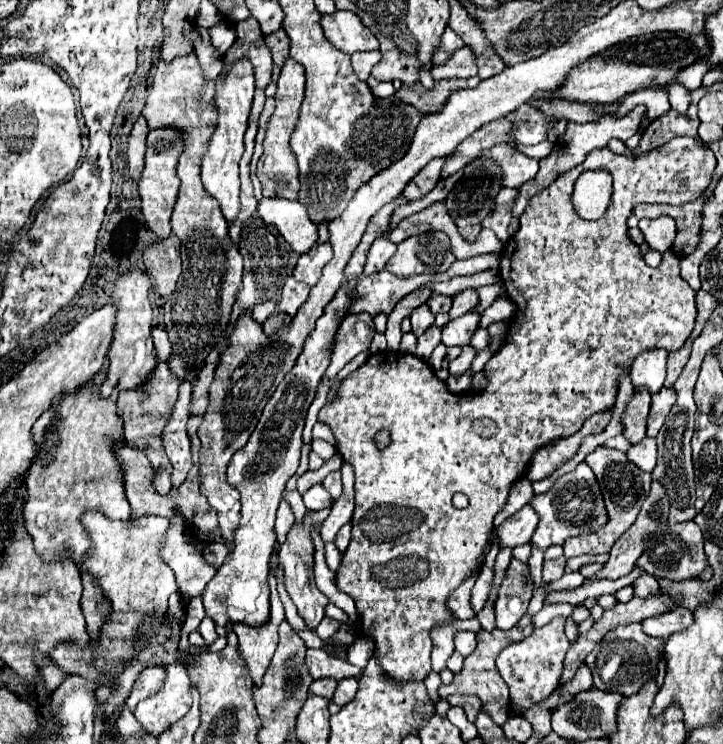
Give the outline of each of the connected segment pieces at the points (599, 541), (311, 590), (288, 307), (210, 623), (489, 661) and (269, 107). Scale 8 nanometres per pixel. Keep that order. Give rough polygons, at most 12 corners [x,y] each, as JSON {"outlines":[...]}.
{"outlines":[[[622,450],[586,464],[608,506],[598,534],[568,538],[564,558],[604,554],[636,520],[652,482]],[[308,510],[280,546],[284,588],[312,630],[328,598],[314,582],[314,542],[328,516]],[[290,276],[282,288],[280,312],[290,316],[306,302],[310,286]],[[208,616],[198,632],[204,642],[212,644],[218,638],[216,622]],[[532,616],[512,630],[476,634],[476,650],[440,696],[476,694],[498,726],[510,716],[508,686],[496,670],[506,646],[532,632]],[[267,98],[259,118],[250,179],[254,196],[260,198],[256,166],[263,152],[267,124],[275,109],[275,99]]]}

